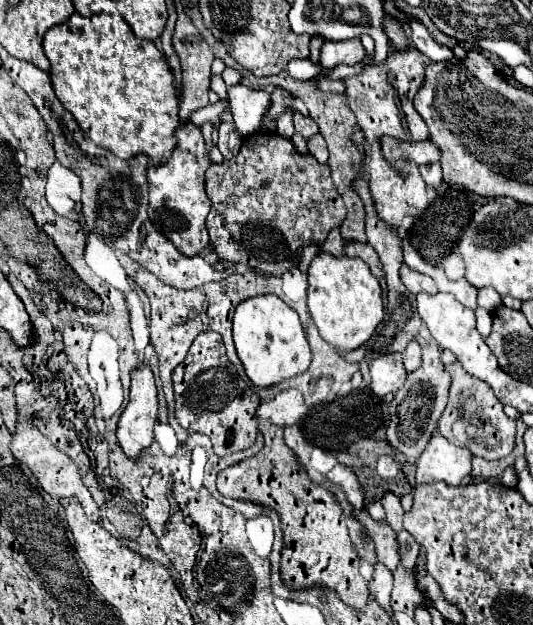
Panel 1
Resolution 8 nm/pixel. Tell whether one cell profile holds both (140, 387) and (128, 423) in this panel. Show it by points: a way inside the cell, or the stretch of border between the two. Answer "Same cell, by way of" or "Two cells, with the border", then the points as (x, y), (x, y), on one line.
Same cell, by way of (138, 405)

